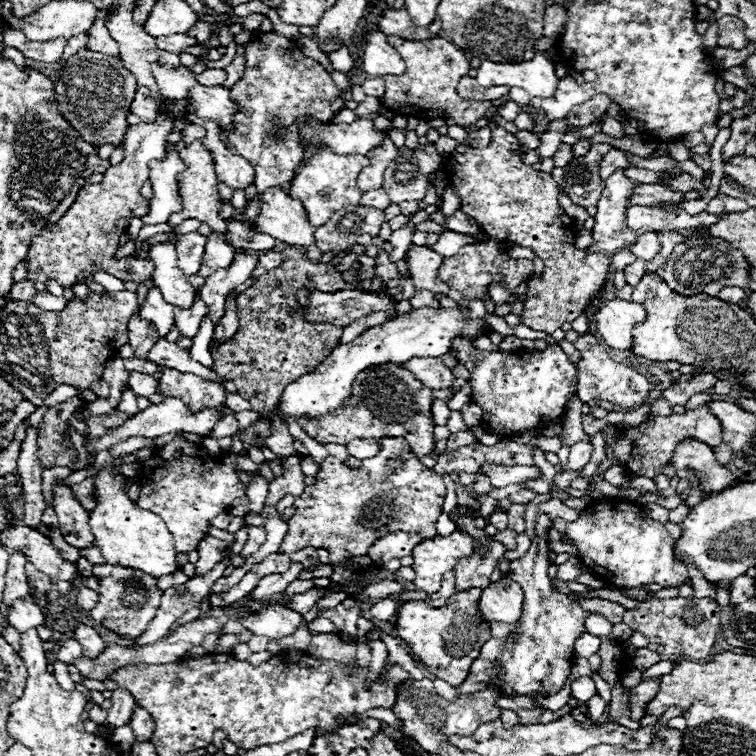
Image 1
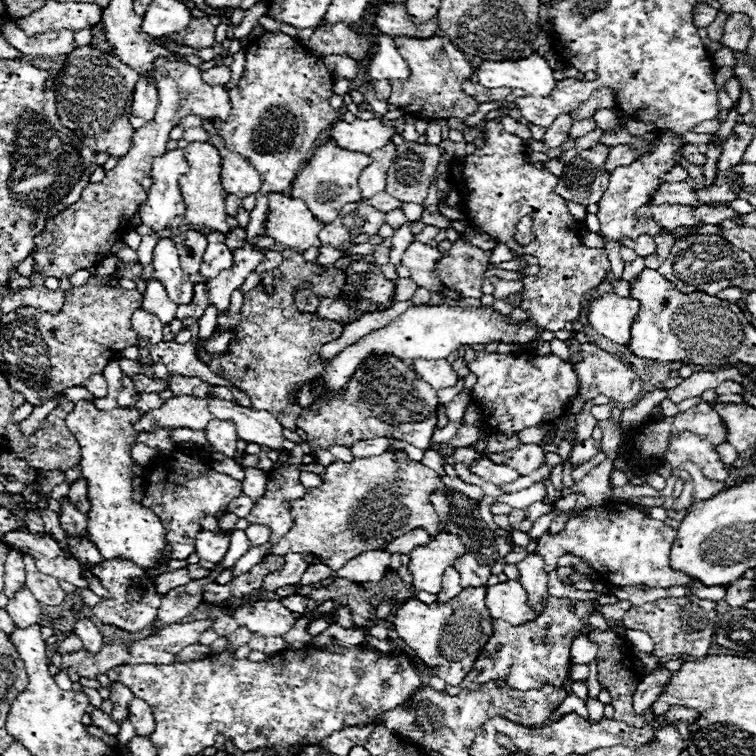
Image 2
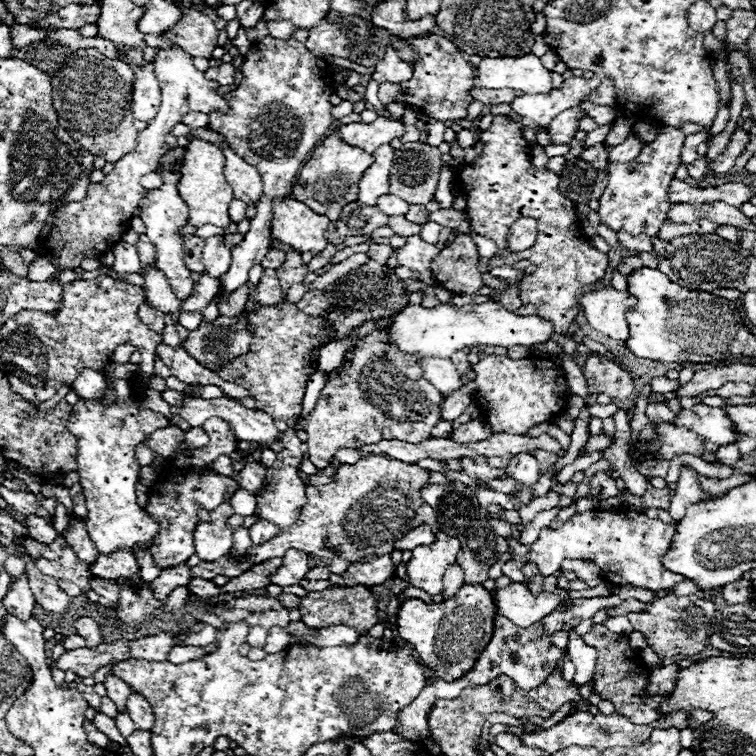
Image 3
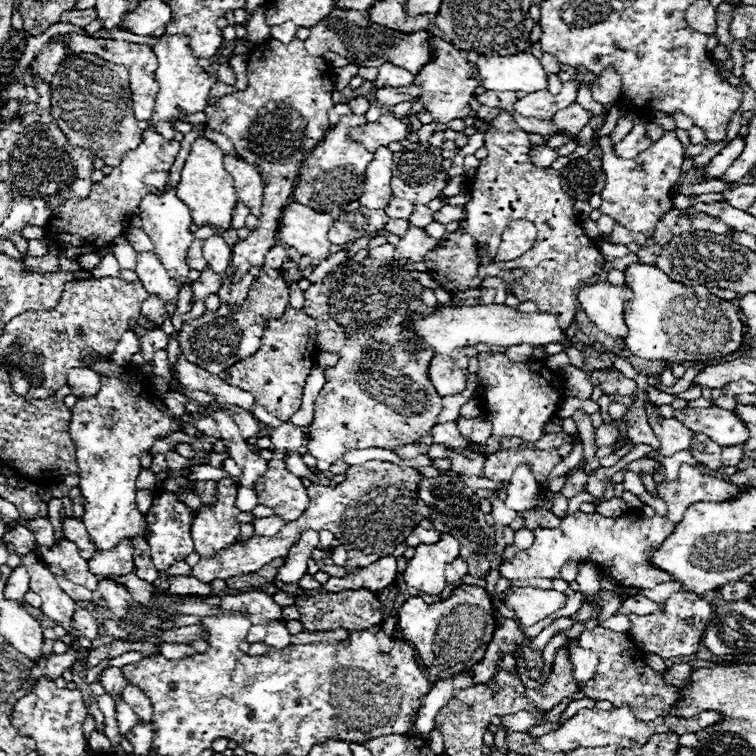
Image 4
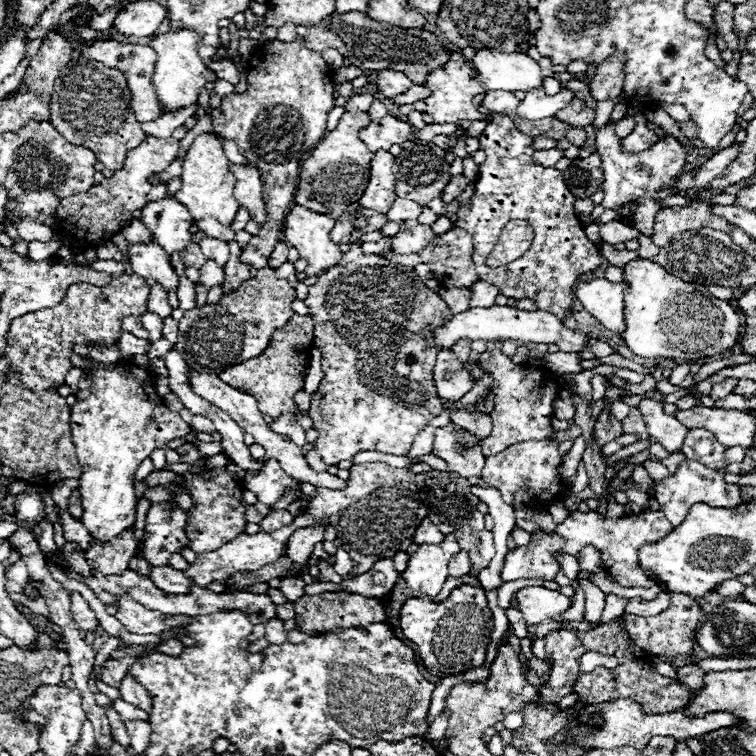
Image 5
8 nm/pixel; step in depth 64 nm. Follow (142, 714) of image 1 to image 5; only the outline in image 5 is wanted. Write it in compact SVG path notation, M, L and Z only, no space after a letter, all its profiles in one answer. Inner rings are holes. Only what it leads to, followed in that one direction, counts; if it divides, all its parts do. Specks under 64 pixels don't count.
M130 674L124 676L124 680L122 680L122 684L120 684L120 694L122 694L122 698L124 698L128 704L134 704L136 708L140 708L140 710L144 710L146 714L150 714L150 710L152 710L152 700L150 700L148 692L146 692L146 688L140 686Z

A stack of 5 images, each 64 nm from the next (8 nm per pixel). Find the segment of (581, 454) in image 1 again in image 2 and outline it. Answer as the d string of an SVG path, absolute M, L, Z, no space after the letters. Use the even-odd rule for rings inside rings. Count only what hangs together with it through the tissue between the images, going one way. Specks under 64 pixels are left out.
M588 438L588 440L584 440L584 442L580 442L580 444L576 444L576 446L572 448L570 462L574 464L574 468L578 468L580 464L584 464L584 462L588 462L592 456L596 456L598 450L600 450L600 444L598 444L596 440Z

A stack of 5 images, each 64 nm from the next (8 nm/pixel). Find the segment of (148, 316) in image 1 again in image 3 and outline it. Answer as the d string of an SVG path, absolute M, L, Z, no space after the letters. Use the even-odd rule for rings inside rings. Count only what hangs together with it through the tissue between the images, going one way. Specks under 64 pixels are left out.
M152 266L148 274L144 274L144 290L146 304L160 308L162 314L174 314L180 308L180 300L172 294L168 280L156 266Z

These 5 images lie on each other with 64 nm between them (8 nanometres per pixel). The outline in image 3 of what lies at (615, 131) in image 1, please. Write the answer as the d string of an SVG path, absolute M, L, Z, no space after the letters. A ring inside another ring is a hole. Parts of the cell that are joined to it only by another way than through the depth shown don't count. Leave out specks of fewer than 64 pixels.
M588 98L580 104L580 108L582 108L590 118L594 118L594 122L596 122L598 126L608 126L608 124L614 124L614 120L616 120L616 110L614 110L614 108L594 106L594 104L590 104Z

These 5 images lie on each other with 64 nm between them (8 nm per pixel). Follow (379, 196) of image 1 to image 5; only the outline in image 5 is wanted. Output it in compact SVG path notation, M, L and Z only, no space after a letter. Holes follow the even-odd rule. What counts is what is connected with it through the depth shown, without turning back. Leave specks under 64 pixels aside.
M396 198L396 202L392 204L386 216L394 222L400 222L400 220L410 220L410 218L414 220L418 214L420 214L420 204L404 200L404 198Z

